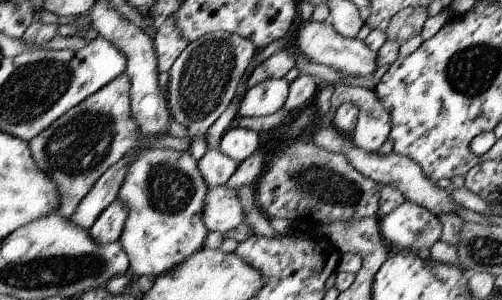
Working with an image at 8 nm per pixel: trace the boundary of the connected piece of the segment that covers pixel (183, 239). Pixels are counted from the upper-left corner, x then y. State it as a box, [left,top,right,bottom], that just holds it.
[116,148,210,277]

